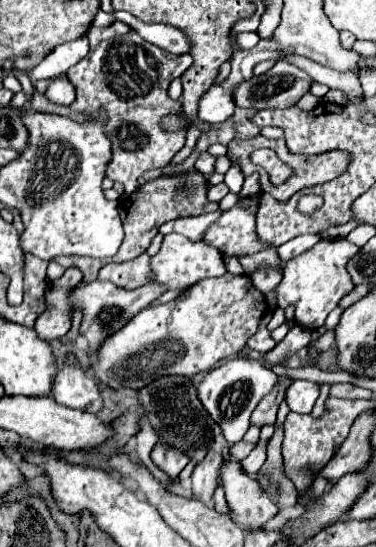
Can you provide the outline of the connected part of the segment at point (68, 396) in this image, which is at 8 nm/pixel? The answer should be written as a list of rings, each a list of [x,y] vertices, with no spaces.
[[[73,353],[65,357],[63,367],[59,367],[59,371],[55,373],[51,393],[59,405],[71,409],[87,413],[97,413],[101,409],[101,395],[97,383],[85,375]]]

